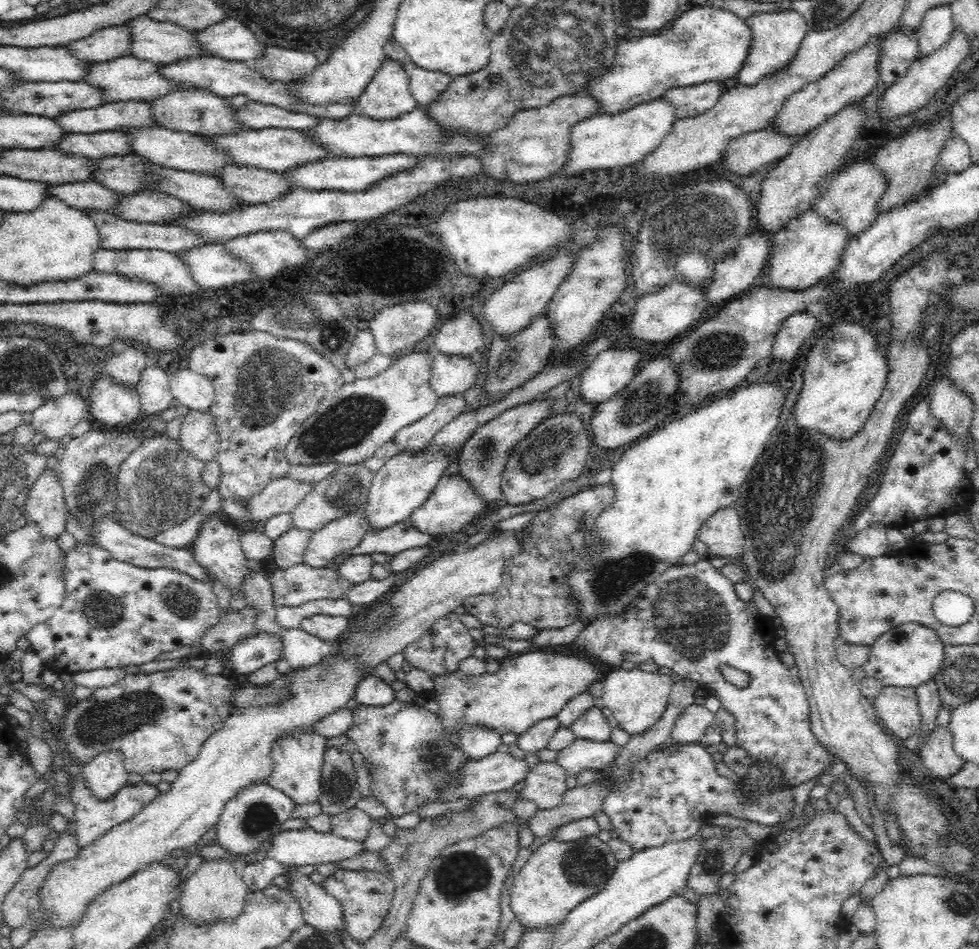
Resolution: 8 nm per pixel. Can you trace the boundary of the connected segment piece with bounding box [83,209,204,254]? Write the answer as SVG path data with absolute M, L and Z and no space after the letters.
M84 209L83 212L94 221L100 237L100 248L104 250L161 250L179 254L194 246L204 245L204 241L192 233L192 230L186 230L178 225L128 222L122 217L101 210Z

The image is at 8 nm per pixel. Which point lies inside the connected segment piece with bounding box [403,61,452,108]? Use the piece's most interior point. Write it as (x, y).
(425, 85)

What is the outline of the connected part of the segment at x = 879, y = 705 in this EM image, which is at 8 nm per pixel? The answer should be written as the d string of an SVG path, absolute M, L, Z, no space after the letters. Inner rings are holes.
M884 687L871 703L881 724L896 738L907 739L921 726L916 688Z

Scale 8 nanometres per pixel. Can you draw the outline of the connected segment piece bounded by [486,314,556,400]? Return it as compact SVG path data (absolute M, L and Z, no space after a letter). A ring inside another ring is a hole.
M545 314L535 317L527 328L519 330L512 338L495 337L490 349L486 350L488 357L488 376L486 376L486 392L492 400L500 400L508 390L515 390L524 382L532 379L534 374L548 364L548 355L555 347L551 322Z

